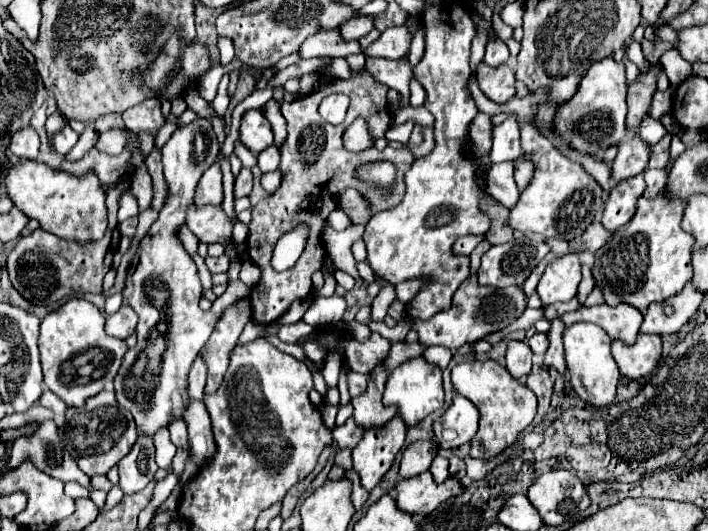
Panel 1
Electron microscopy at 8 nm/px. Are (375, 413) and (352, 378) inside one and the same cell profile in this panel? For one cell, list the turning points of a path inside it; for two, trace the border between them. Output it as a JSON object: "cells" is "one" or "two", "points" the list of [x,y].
{"cells":"two","points":[[352,398],[360,397],[367,390],[370,374]]}

